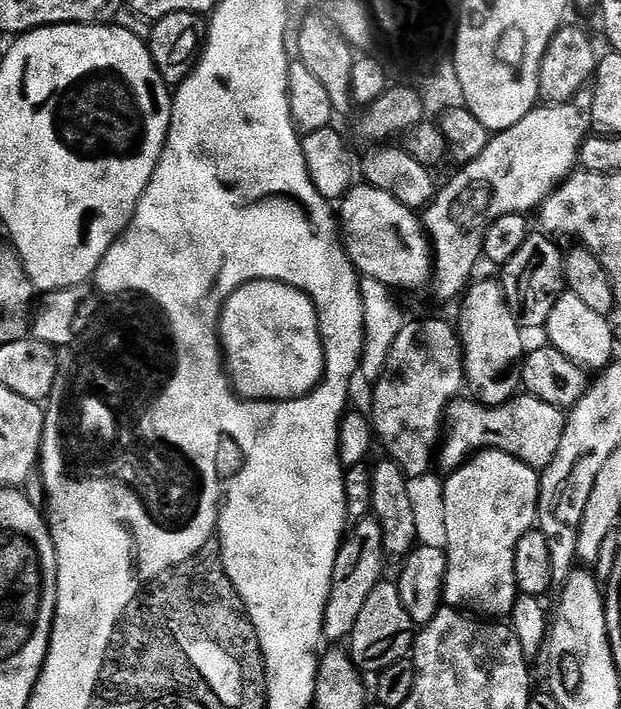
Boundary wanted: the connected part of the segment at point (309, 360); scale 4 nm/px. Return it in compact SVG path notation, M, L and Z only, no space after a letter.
M251 280L234 294L228 295L222 313L222 327L214 334L219 354L217 365L222 375L235 378L246 370L256 384L260 384L259 395L271 397L272 388L284 384L287 399L297 400L306 393L312 392L324 381L325 355L322 354L316 328L314 328L314 312L310 297L290 284L278 280Z

